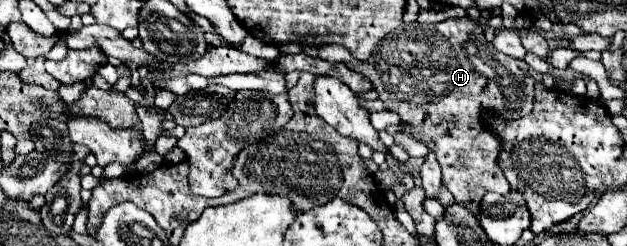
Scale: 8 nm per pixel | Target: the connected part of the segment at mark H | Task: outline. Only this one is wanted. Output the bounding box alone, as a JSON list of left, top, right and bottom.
[319,17,543,217]

